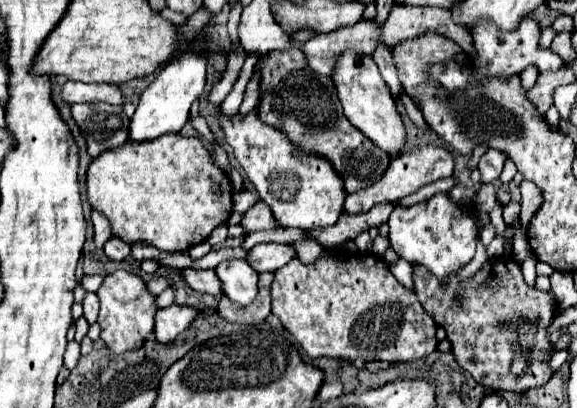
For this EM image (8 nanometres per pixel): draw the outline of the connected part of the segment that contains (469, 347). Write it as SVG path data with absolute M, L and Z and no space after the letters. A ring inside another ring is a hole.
M514 256L490 258L474 276L460 278L458 272L452 272L446 280L438 280L424 266L412 264L412 282L424 310L434 318L438 326L446 330L446 338L452 344L452 354L458 366L484 388L496 392L526 392L544 386L554 376L554 370L548 364L548 356L554 348L546 336L546 330L556 314L556 296L552 292L540 292L534 286L528 286ZM512 316L524 316L538 328L536 344L528 346L528 350L518 344L520 340L518 334L514 334L514 328L504 330L506 318ZM518 352L520 356L524 352L530 352L530 368L522 376L514 376L510 372L510 364L516 360Z

